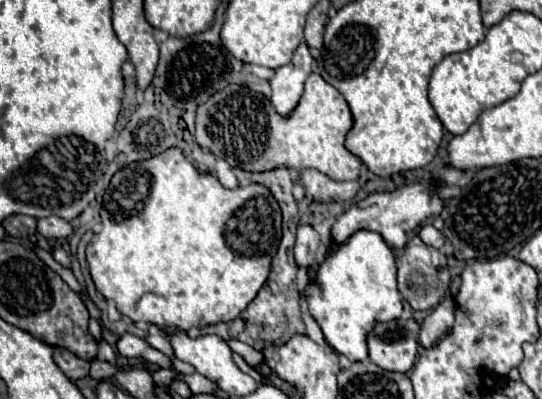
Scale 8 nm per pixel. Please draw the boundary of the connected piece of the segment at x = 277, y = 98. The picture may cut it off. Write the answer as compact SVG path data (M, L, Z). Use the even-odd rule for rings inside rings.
M301 42L291 62L275 70L275 78L271 80L271 88L273 88L271 104L281 116L289 116L297 108L297 102L301 100L303 94L303 84L311 74L311 62L313 56L307 44Z

